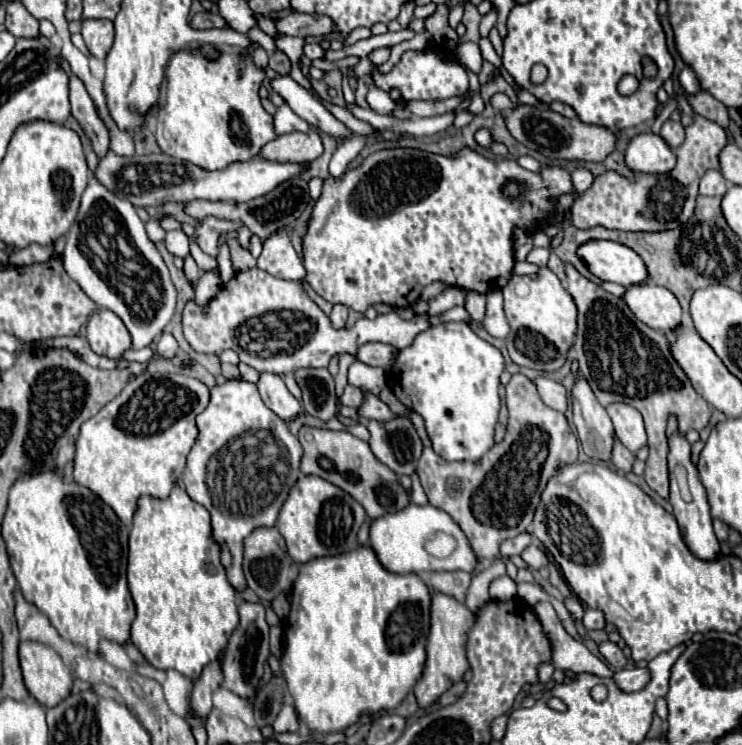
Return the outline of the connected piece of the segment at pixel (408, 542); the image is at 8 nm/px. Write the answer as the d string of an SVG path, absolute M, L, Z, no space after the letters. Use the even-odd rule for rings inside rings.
M411 503L409 507L405 507L397 513L387 513L383 517L377 517L375 521L371 521L369 545L375 551L381 565L391 573L427 573L427 571L457 571L457 569L471 573L477 563L477 559L473 557L473 551L469 549L469 541L465 541L465 535L461 533L461 529L457 529L453 519L445 511L441 511L433 505L419 507L419 505ZM437 531L447 533L457 541L455 551L447 559L431 557L425 551L425 541L431 535L435 535Z

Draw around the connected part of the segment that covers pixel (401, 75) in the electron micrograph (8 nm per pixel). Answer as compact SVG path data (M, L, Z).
M407 51L401 61L393 67L391 73L375 73L373 75L375 85L389 91L391 87L401 89L405 101L419 101L419 99L449 99L453 95L461 95L469 89L467 73L461 65L457 65L453 59L443 57L437 51L419 53L419 51Z

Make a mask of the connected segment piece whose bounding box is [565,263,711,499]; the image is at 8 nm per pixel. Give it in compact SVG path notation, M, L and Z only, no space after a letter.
M565 263L565 275L567 291L571 293L579 309L579 327L573 347L579 371L589 381L601 405L621 401L635 407L643 415L649 447L645 481L657 495L669 499L669 437L665 435L667 421L671 415L675 415L677 429L701 431L711 419L711 409L707 401L697 395L689 377L673 359L669 341L661 331L655 331L637 321L623 299L613 297L593 281L585 279L571 263Z

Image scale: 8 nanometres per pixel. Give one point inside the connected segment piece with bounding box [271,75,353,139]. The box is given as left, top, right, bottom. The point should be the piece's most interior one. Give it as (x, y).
(298, 98)

